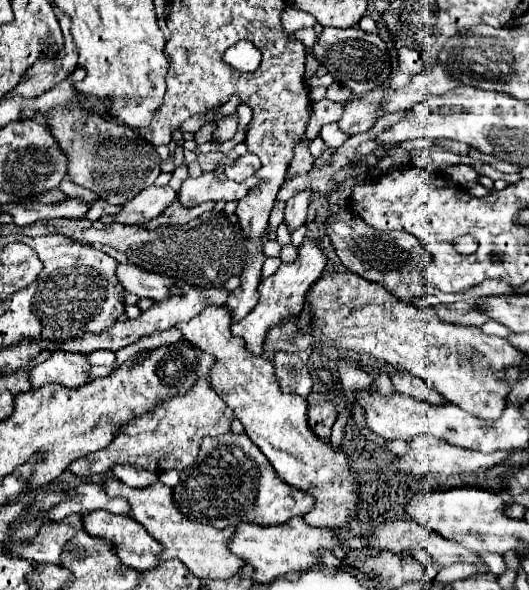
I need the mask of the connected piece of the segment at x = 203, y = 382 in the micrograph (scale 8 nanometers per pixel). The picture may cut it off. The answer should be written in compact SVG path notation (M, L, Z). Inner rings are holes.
M202 353L200 363L206 363L206 371L200 375L198 383L186 395L168 399L152 413L138 417L136 421L130 421L108 447L76 459L68 469L74 475L90 477L106 473L114 465L140 465L154 473L166 469L182 471L188 465L192 465L196 461L196 453L200 451L200 441L204 437L218 437L230 433L230 425L236 419L232 409L228 409L224 399L212 389L210 383L210 369L216 363L216 357Z

